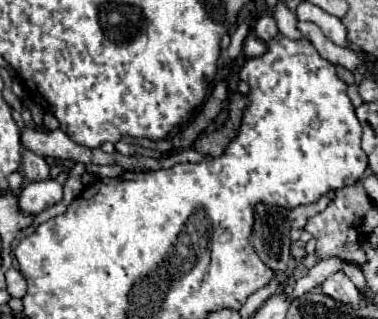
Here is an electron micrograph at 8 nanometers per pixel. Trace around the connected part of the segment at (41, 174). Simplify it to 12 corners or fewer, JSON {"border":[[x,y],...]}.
{"border":[[22,152],[22,174],[28,182],[48,180],[44,158]]}

